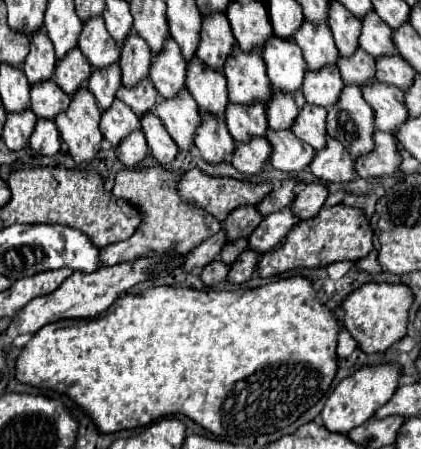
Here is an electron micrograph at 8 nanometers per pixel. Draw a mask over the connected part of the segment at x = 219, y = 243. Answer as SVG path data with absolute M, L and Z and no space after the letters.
M221 229L217 235L209 237L207 241L203 241L199 247L195 247L195 249L187 255L183 269L185 269L185 271L191 271L195 265L205 267L205 265L211 263L213 259L217 259L217 255L219 255L219 251L223 249L225 243L227 243L227 233L225 233L225 229Z

